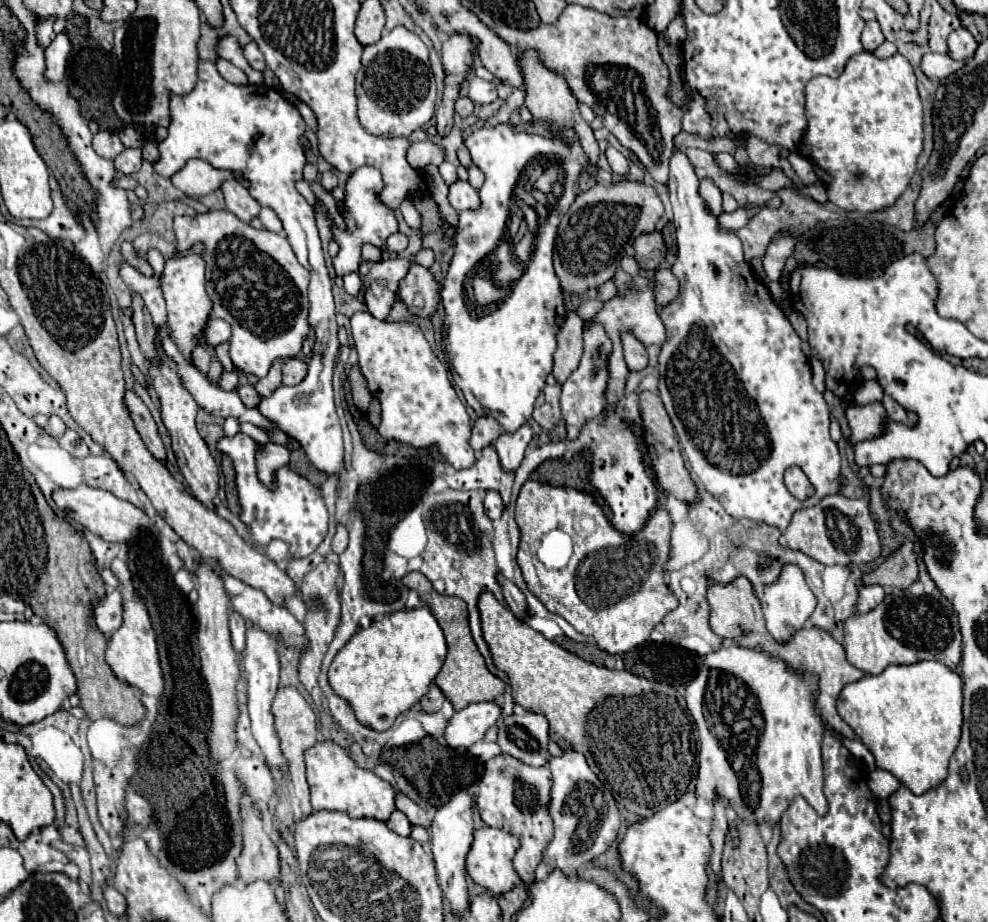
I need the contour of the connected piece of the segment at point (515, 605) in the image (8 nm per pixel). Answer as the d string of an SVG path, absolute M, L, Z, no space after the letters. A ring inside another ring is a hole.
M500 576L500 584L502 584L502 592L504 592L508 608L514 612L514 616L518 620L526 620L526 616L528 616L528 604L526 604L524 594L516 588L516 584L512 580L508 580L504 576Z

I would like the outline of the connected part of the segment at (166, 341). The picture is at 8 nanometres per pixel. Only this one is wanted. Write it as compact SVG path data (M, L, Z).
M162 336L160 342L162 342L164 354L176 364L178 376L180 376L184 388L194 396L196 404L198 404L204 412L208 412L208 414L212 414L212 416L216 416L216 418L230 418L230 416L232 416L232 418L236 418L238 422L250 422L250 424L254 424L254 426L258 426L258 428L262 428L262 430L266 430L266 432L272 432L272 430L278 428L274 422L270 422L266 416L262 416L256 408L254 408L254 410L248 410L248 408L242 404L242 400L240 400L240 396L238 396L236 392L226 392L226 390L220 390L218 386L210 384L208 378L206 378L196 366L192 366L192 364L182 356L182 352L178 350L178 346L174 344L174 340L172 340L170 336Z

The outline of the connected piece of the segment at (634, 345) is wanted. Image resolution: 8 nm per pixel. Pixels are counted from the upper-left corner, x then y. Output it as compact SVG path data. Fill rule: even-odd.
M626 332L622 336L622 344L624 344L624 358L626 358L626 364L628 364L628 370L630 372L644 370L648 366L646 348L630 332Z

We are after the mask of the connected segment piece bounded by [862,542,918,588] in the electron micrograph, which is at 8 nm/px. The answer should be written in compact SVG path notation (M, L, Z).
M912 542L902 544L902 548L892 552L882 566L878 566L874 572L864 574L862 578L864 584L880 584L892 588L908 588L916 580L918 580L918 564Z

